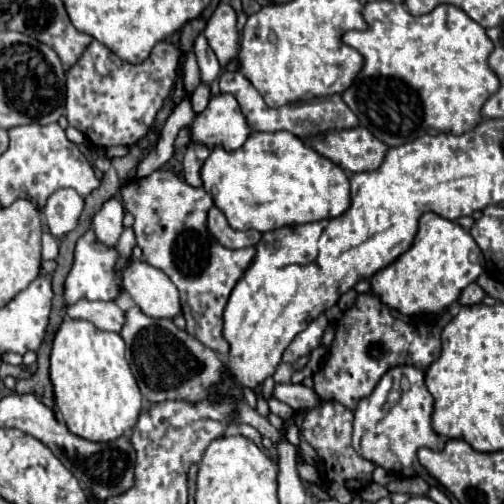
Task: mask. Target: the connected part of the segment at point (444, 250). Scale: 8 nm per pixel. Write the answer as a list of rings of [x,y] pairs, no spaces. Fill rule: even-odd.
[[[425,213],[419,219],[419,233],[407,253],[377,271],[371,277],[371,291],[401,315],[447,311],[461,295],[463,287],[473,283],[485,269],[483,253],[459,223],[447,221],[437,213]]]

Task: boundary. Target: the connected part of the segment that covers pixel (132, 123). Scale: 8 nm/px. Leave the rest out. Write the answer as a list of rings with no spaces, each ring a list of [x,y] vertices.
[[[93,41],[67,73],[67,121],[97,147],[133,145],[147,135],[167,97],[175,95],[177,101],[183,99],[185,91],[177,69],[179,49],[167,41],[157,43],[151,57],[141,65],[131,65],[103,43]]]

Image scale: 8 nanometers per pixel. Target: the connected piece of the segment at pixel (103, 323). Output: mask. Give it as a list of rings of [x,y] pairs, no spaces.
[[[81,299],[79,303],[75,305],[69,305],[67,307],[67,315],[71,319],[85,319],[85,321],[91,321],[95,327],[103,329],[103,331],[115,331],[119,333],[125,319],[125,311],[117,307],[115,301],[87,301],[87,299]]]

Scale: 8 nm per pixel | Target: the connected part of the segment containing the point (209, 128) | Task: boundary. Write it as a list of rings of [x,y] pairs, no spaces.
[[[233,95],[211,97],[209,105],[189,123],[189,131],[191,143],[199,141],[209,149],[219,145],[225,151],[239,149],[251,133],[247,119],[243,117]]]

